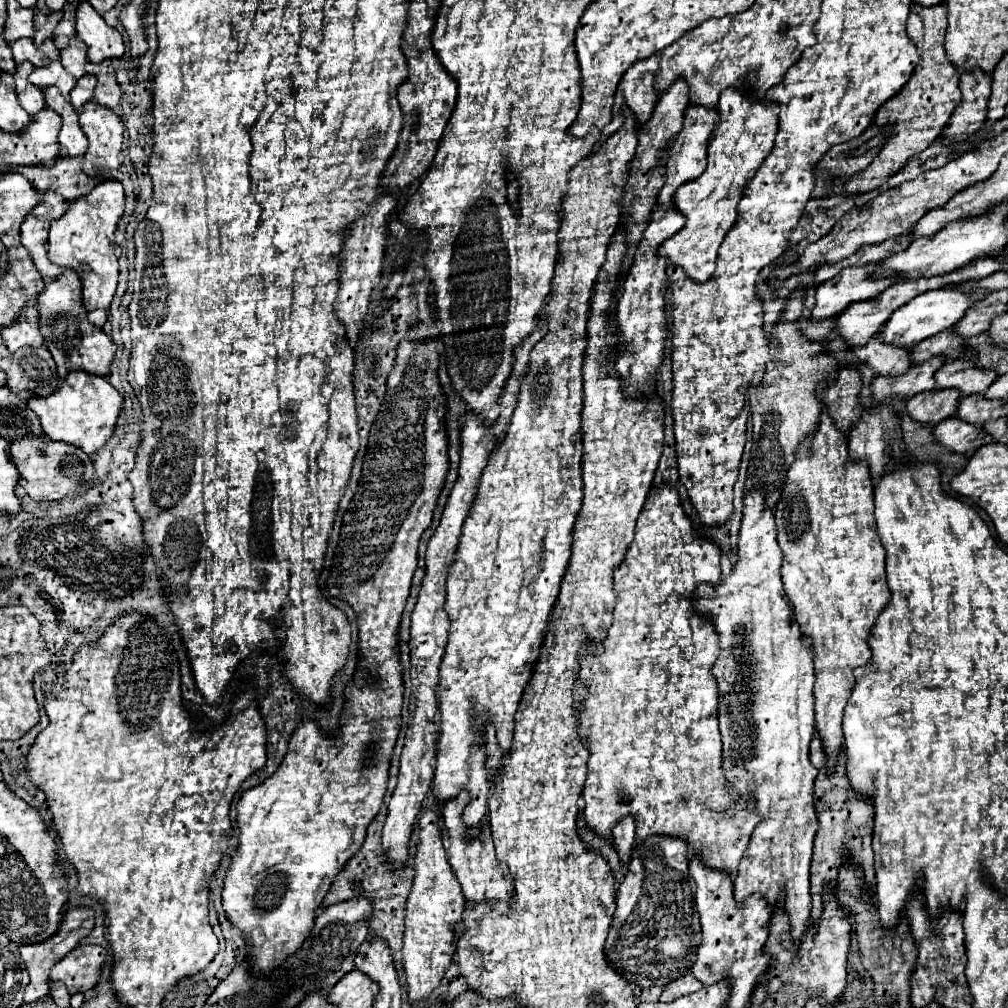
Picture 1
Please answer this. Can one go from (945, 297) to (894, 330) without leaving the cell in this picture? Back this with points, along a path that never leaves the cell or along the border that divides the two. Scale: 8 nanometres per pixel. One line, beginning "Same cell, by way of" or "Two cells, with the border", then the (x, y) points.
Same cell, by way of (928, 311)

